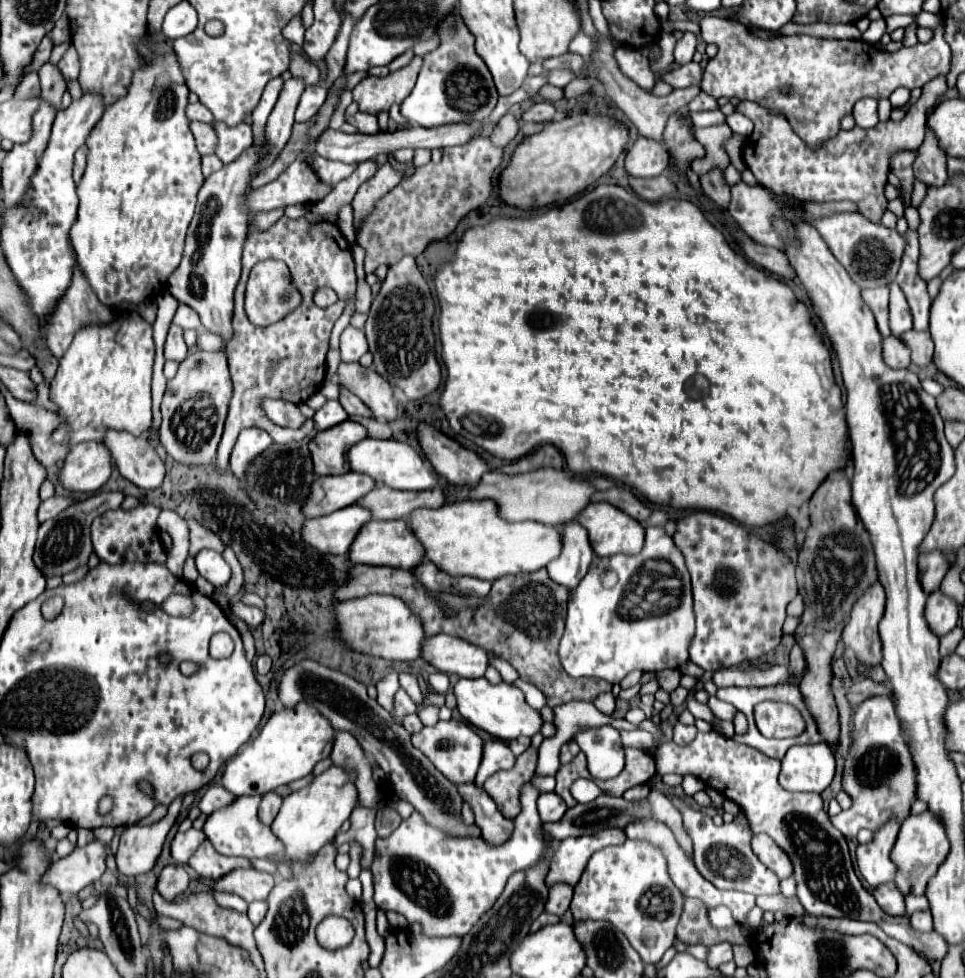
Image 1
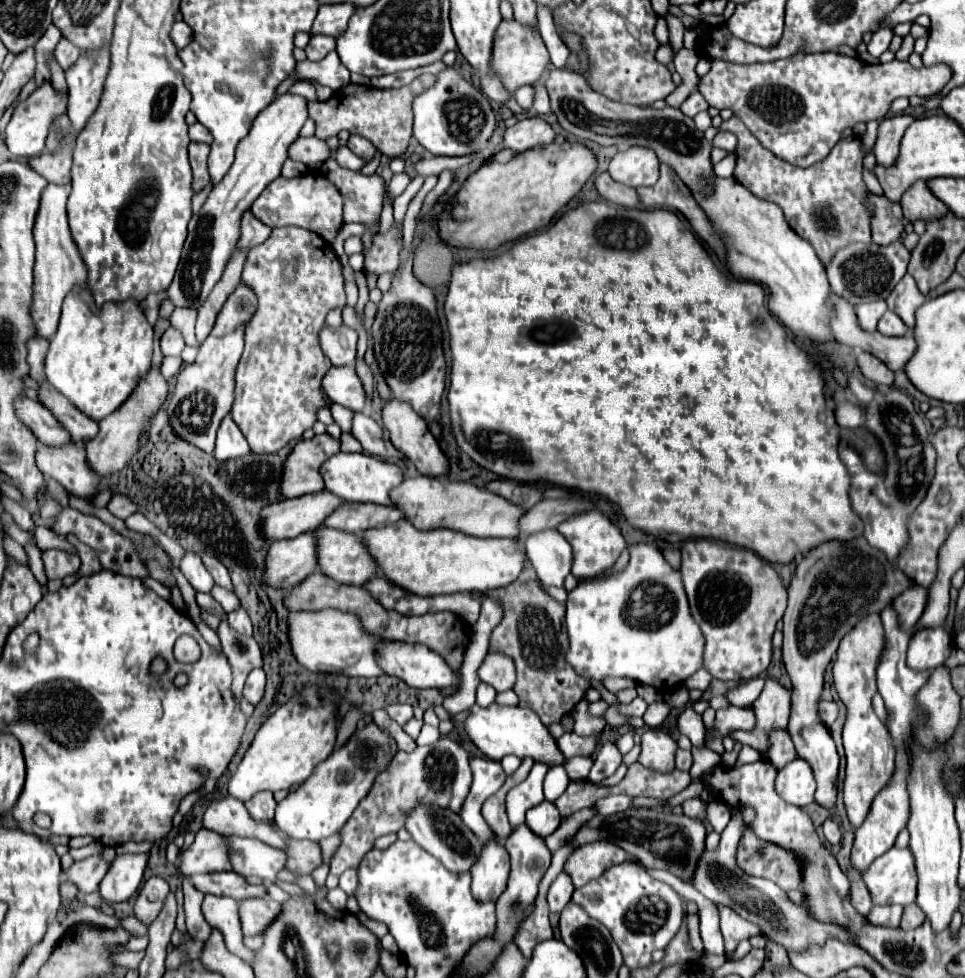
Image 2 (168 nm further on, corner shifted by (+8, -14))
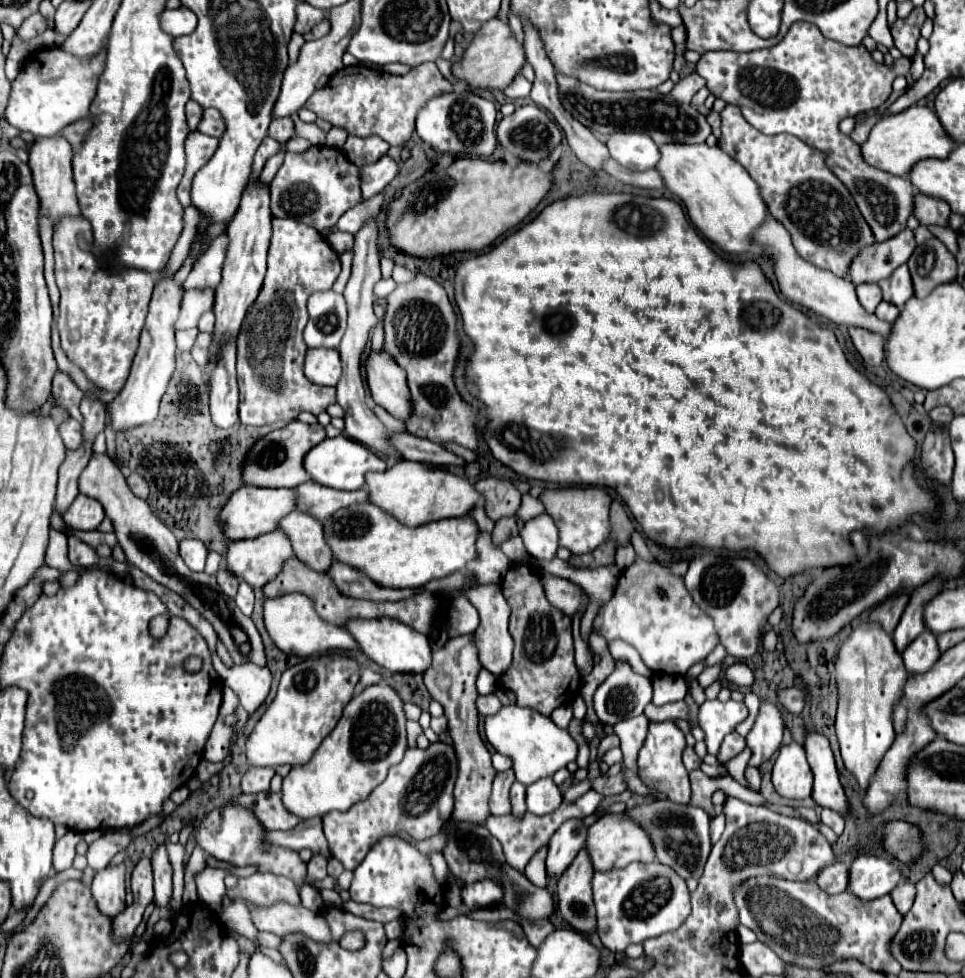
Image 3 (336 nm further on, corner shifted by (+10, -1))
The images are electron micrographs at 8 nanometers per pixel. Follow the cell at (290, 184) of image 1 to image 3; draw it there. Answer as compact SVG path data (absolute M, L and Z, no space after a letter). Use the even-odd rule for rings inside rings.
M312 145L302 153L286 153L282 167L270 183L272 195L272 215L298 219L316 231L336 225L336 221L362 201L358 167L342 155L342 151L332 147ZM284 193L286 193L286 211L284 211Z

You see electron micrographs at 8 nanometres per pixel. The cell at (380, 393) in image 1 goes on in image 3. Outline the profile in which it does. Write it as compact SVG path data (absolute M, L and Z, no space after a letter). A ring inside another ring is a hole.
M308 349L304 373L316 385L336 385L342 373L340 353L336 349Z

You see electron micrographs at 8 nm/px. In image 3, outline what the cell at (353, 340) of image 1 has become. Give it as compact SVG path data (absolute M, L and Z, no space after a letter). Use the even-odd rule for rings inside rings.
M320 291L308 299L308 325L304 341L308 347L338 347L346 331L346 301L342 293Z

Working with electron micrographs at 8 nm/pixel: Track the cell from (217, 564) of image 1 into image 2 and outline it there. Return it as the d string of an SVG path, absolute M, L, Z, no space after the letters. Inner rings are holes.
M186 552L186 556L180 560L180 570L196 592L210 592L212 590L214 580L212 580L210 572L204 568L198 554Z

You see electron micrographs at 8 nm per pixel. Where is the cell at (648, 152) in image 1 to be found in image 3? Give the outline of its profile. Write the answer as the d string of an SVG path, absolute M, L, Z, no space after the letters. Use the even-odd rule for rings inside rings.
M636 131L614 133L610 135L606 145L610 157L616 159L622 167L628 167L632 171L652 169L660 159L658 145L646 133L636 133Z

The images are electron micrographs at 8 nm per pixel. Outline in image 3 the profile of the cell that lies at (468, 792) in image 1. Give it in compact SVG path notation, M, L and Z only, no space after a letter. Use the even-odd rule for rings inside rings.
M490 879L472 883L472 885L464 885L462 901L468 909L486 909L490 905L500 905L502 889Z

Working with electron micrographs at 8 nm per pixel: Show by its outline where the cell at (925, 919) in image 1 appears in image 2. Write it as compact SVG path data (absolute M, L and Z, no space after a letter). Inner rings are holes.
M910 904L904 908L904 916L902 916L902 924L900 928L908 928L914 930L920 924L924 924L924 912L920 908L916 908L916 904Z

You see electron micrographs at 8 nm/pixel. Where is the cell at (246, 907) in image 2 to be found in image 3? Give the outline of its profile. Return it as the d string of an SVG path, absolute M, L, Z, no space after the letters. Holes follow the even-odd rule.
M276 903L272 907L256 907L252 911L252 921L260 931L270 931L278 937L292 933L302 933L316 943L330 943L330 927L322 913L314 913L304 907L294 907L288 903Z

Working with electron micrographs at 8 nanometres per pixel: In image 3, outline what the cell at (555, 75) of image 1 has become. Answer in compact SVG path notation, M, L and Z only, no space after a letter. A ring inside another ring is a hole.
M516 75L514 81L504 89L504 95L508 99L524 99L530 95L530 89L532 89L532 83L528 79L524 79L522 75Z

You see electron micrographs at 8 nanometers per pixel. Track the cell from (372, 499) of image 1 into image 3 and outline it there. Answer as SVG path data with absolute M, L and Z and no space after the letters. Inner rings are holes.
M306 481L298 485L294 491L298 495L298 511L306 511L314 515L314 519L320 519L320 521L334 515L340 507L350 507L352 503L368 501L366 489L338 491L338 489L330 489L314 481Z

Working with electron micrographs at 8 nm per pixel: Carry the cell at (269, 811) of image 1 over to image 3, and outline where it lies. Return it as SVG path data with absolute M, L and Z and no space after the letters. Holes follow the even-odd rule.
M250 767L242 777L242 791L244 793L258 793L270 789L270 779L274 777L272 767Z

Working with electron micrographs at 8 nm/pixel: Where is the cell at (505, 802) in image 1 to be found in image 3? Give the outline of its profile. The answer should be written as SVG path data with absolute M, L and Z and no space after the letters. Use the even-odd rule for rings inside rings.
M502 771L496 775L494 785L492 785L492 795L490 795L490 813L492 815L508 815L512 813L512 805L508 799L510 785L514 783L514 771Z

